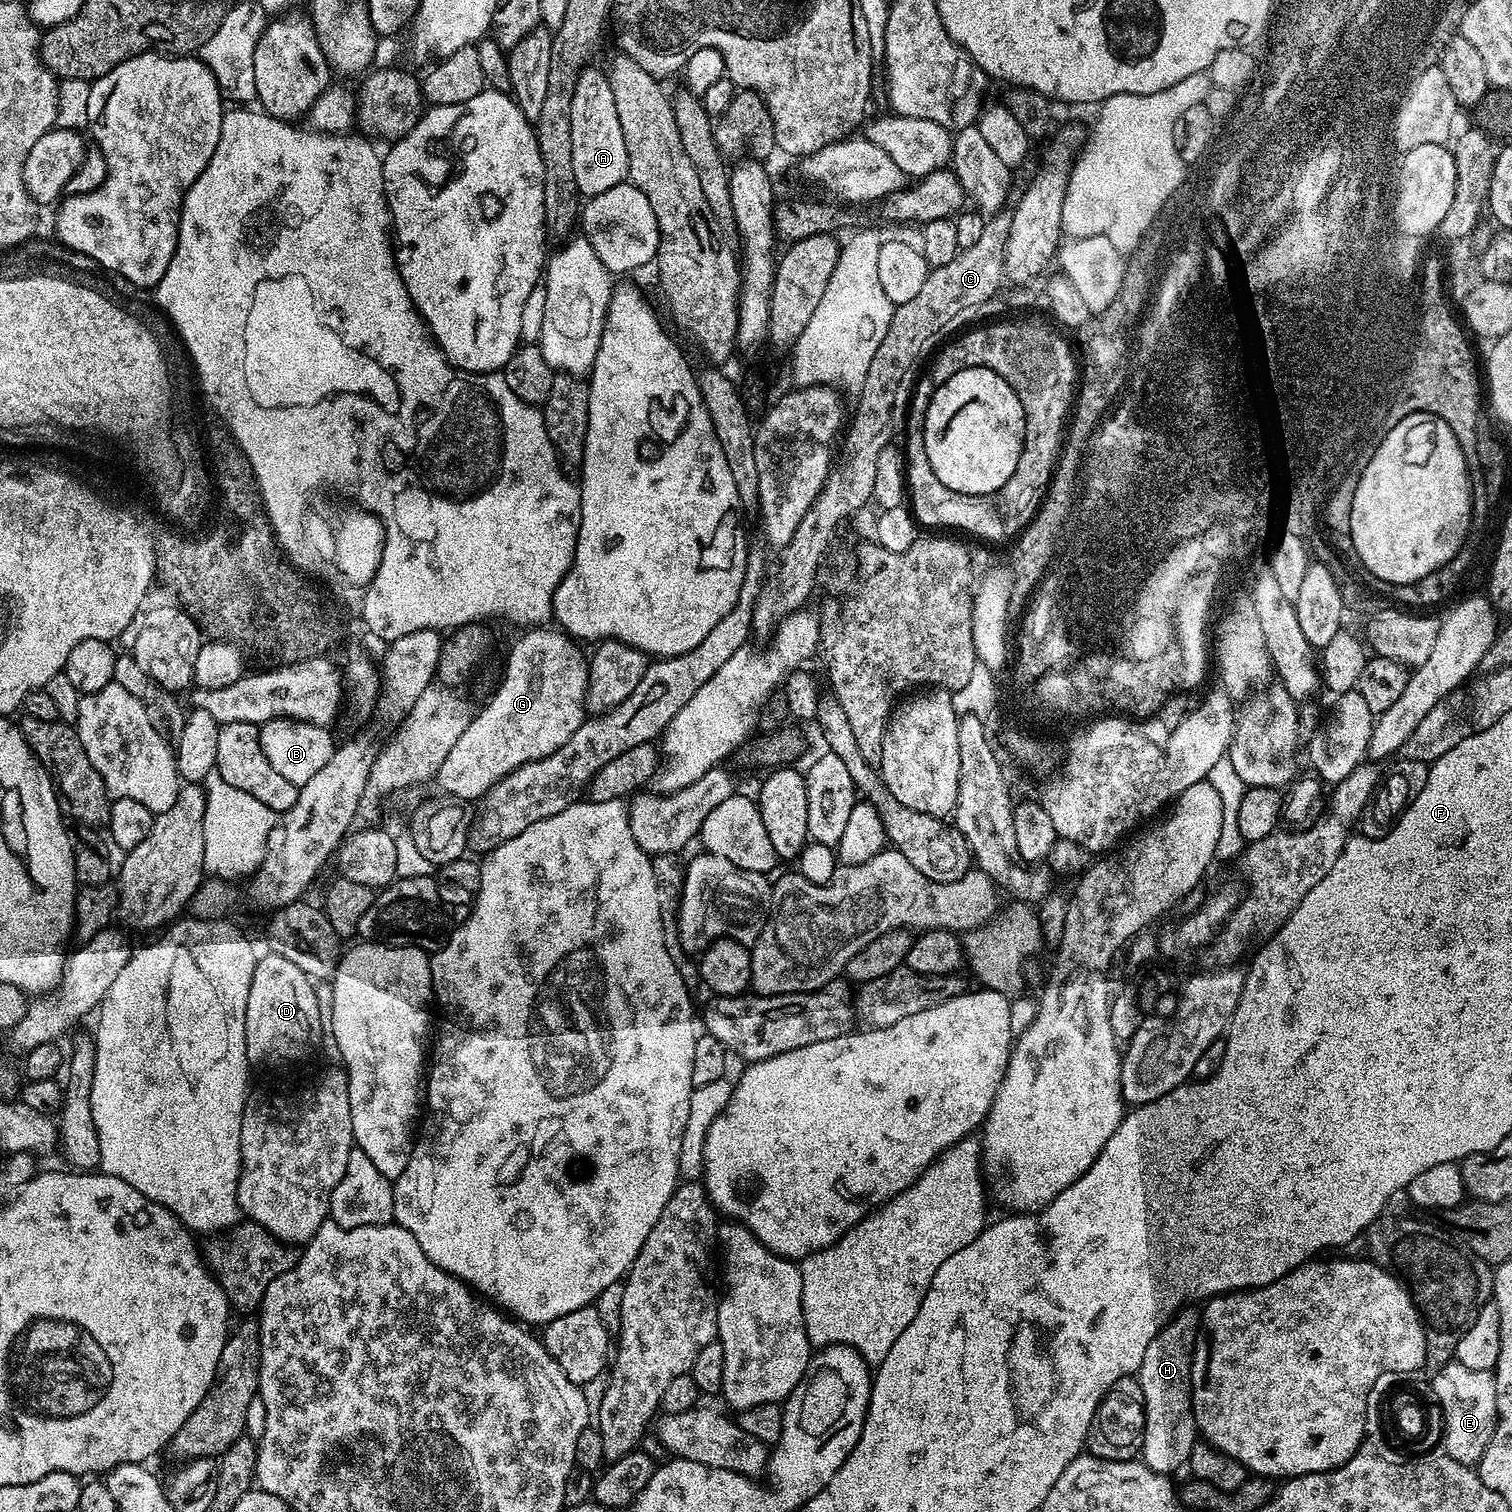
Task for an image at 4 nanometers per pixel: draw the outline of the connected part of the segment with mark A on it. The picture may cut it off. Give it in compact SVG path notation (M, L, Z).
M591 66L585 67L575 80L571 103L571 145L573 147L574 180L581 197L606 194L606 190L628 180L626 138L622 134L622 125L618 123L618 110L614 107L614 94L610 94L610 82L601 69L599 72Z

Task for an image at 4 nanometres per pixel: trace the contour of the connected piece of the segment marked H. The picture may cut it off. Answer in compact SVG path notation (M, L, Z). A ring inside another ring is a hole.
M1185 1306L1164 1325L1164 1329L1146 1346L1142 1354L1142 1366L1138 1379L1142 1386L1144 1399L1144 1446L1142 1463L1155 1472L1173 1474L1183 1469L1188 1455L1198 1442L1196 1419L1192 1413L1192 1352L1196 1349L1196 1335L1200 1333L1200 1312L1195 1307Z

